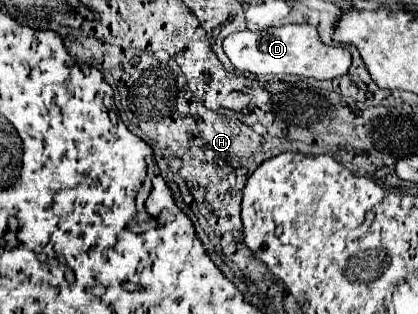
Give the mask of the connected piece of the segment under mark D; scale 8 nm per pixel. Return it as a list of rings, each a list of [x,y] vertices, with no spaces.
[[[308,23],[282,25],[266,31],[242,31],[224,39],[224,53],[230,63],[244,73],[276,73],[276,75],[302,75],[312,79],[336,79],[348,73],[352,59],[350,51],[342,47],[330,47],[320,41],[320,35]]]

